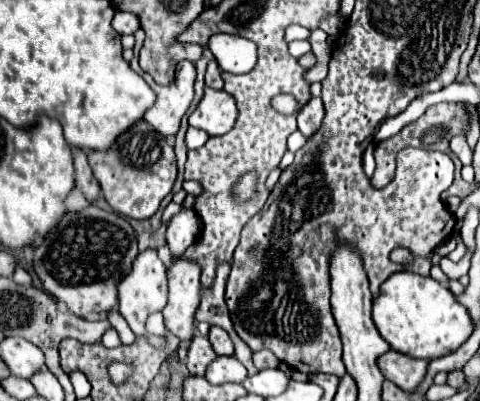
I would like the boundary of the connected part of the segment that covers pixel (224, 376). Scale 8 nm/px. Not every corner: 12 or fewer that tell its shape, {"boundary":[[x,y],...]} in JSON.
{"boundary":[[218,357],[206,369],[212,385],[242,383],[246,367],[236,357]]}

